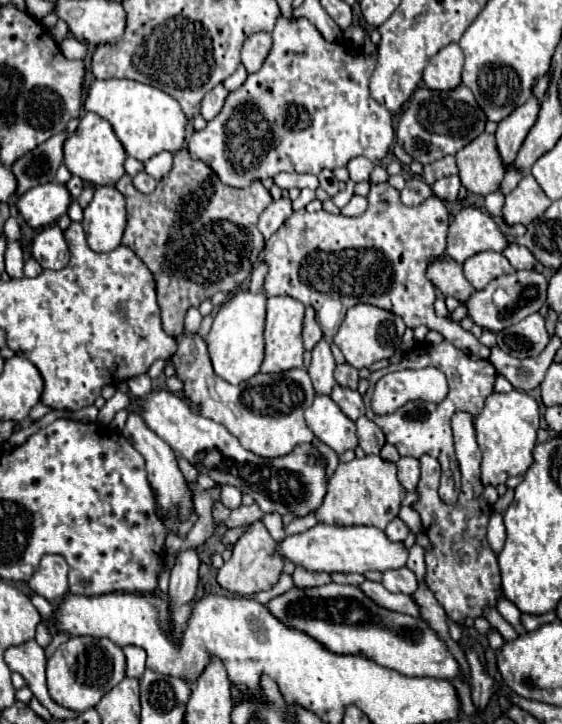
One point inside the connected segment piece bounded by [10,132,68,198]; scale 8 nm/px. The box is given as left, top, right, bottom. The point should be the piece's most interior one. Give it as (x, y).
(37, 167)

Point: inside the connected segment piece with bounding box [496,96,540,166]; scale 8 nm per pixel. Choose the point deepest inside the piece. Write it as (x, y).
(511, 133)

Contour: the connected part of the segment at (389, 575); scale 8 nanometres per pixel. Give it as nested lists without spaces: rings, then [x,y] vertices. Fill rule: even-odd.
[[[406,566],[398,568],[398,570],[386,570],[384,578],[382,578],[382,584],[384,584],[386,590],[402,592],[402,594],[412,594],[418,588],[414,572],[408,570]]]

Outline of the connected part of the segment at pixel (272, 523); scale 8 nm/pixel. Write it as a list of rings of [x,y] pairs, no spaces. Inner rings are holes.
[[[278,512],[266,514],[266,516],[262,518],[262,522],[264,522],[264,526],[266,526],[268,532],[270,532],[270,536],[272,536],[276,542],[286,536],[286,534],[284,534],[284,528],[282,528],[282,514],[278,514]]]

